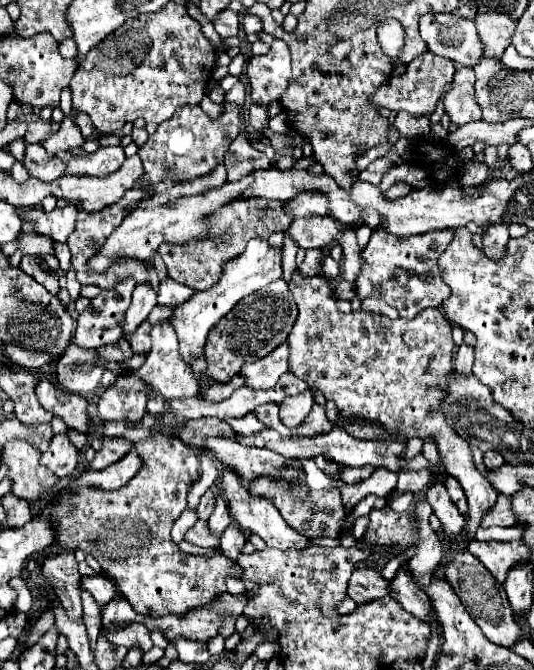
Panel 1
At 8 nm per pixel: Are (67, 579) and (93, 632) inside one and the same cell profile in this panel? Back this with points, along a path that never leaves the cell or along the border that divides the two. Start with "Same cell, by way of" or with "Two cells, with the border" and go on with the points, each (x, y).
Two cells, with the border (81, 587), (80, 594), (83, 606), (83, 621)

